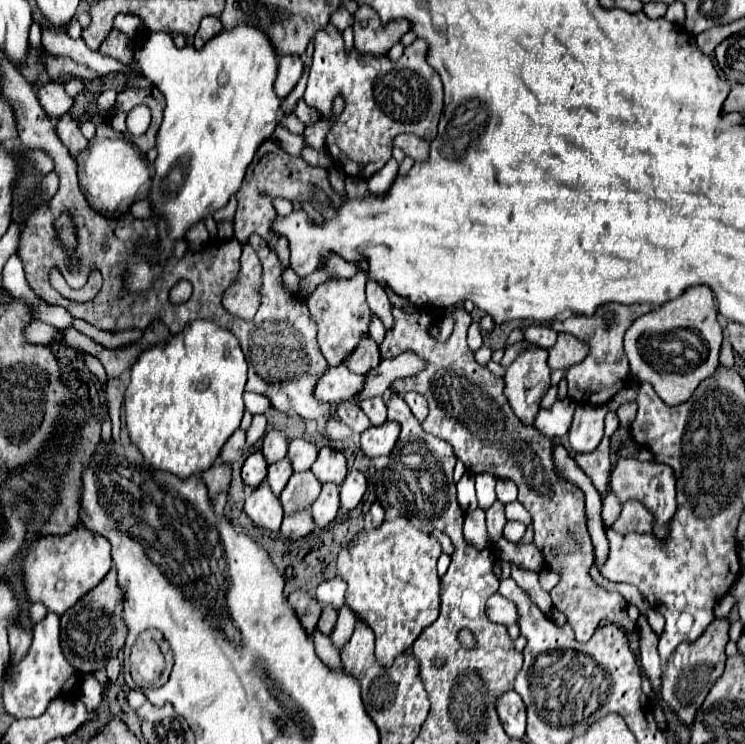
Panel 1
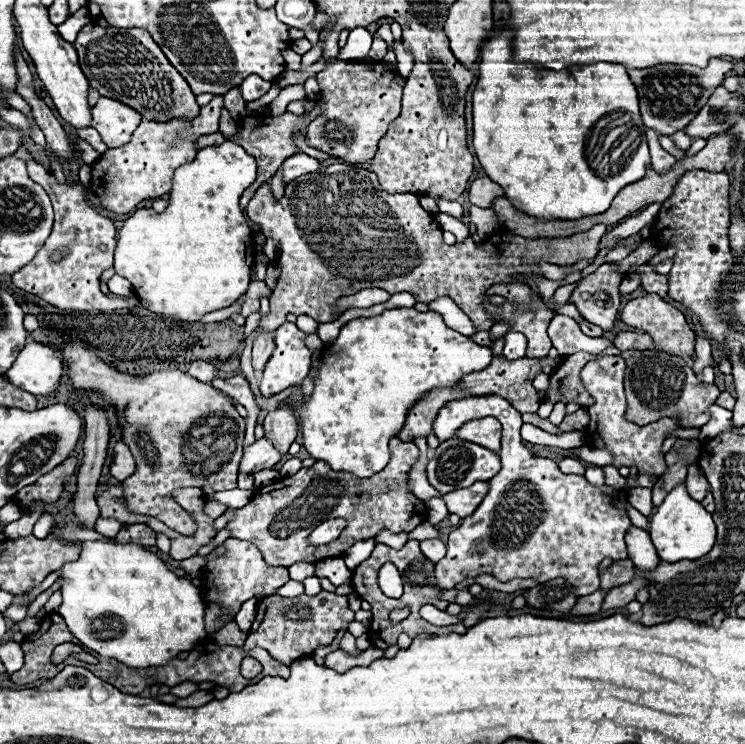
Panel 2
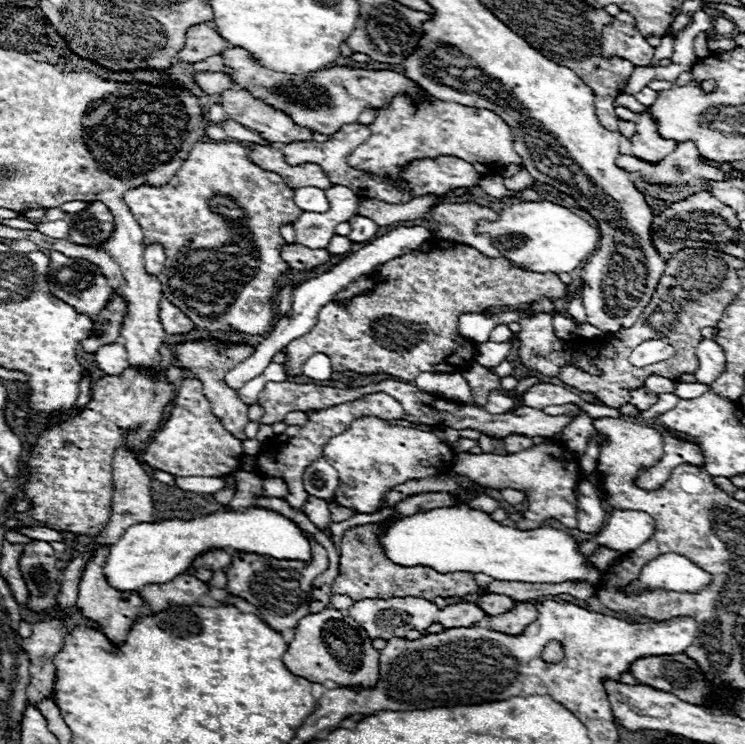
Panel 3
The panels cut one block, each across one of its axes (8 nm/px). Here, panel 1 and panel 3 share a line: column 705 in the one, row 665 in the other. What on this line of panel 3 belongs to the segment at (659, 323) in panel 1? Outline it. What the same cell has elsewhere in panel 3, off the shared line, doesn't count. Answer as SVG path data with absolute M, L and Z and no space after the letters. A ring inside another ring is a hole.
M334 608L308 614L298 622L294 632L296 638L284 654L284 664L292 674L316 684L332 680L340 688L374 688L378 684L378 650L372 646L366 630L348 614Z

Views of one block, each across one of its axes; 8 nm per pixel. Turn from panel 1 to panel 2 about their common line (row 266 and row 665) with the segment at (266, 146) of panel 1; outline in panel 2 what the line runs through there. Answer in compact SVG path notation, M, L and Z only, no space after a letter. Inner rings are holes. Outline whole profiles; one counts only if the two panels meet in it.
M322 590L316 596L300 594L296 598L266 596L258 604L256 622L244 646L266 648L270 656L276 656L276 660L280 660L280 664L290 666L294 660L312 654L316 648L330 646L336 634L340 630L346 630L352 620L354 620L354 612L348 608L348 598L338 596L334 592Z

